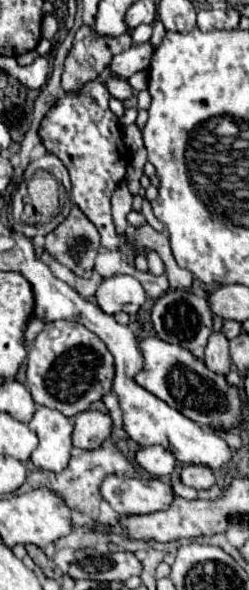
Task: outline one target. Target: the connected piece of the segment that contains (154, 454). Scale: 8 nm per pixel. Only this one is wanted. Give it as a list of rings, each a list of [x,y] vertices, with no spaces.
[[[147,446],[141,448],[135,456],[139,466],[153,476],[169,476],[175,468],[175,456],[163,446]]]

